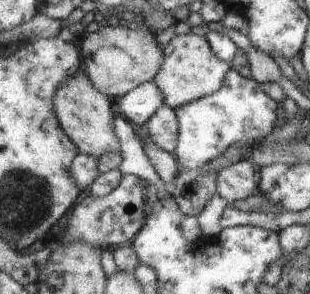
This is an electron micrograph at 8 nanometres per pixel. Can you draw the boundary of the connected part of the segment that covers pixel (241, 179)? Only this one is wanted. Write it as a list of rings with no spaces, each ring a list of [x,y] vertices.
[[[243,159],[220,172],[218,192],[230,203],[235,200],[245,200],[251,194],[260,194],[259,173],[253,164],[253,161]]]

